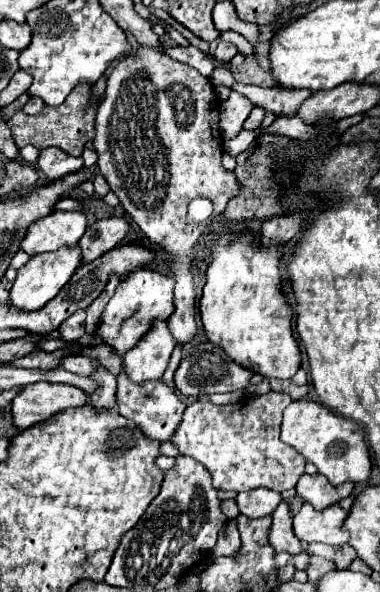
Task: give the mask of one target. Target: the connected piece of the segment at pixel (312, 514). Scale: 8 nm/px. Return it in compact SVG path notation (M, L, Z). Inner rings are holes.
M306 502L294 516L294 534L308 544L322 542L330 546L344 546L348 544L348 532L342 528L346 516L348 512L340 506L330 506L318 512Z

